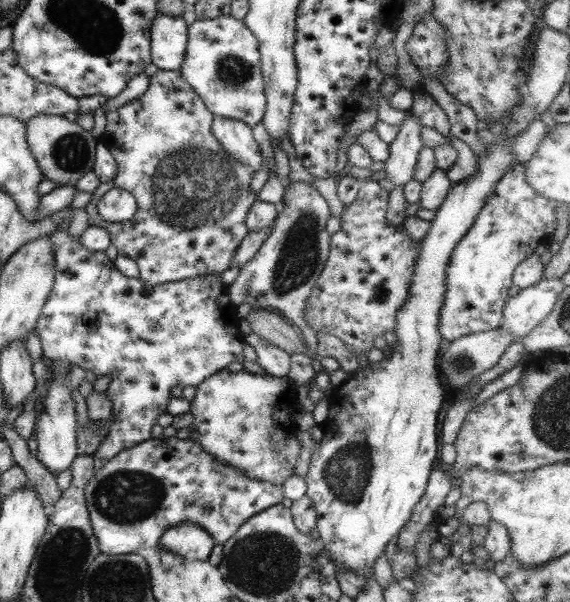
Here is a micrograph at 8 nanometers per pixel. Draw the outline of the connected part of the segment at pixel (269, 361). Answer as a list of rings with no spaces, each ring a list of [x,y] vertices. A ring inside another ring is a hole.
[[[253,332],[242,336],[242,341],[252,347],[256,354],[258,365],[267,374],[282,377],[289,372],[290,354],[257,337]]]

